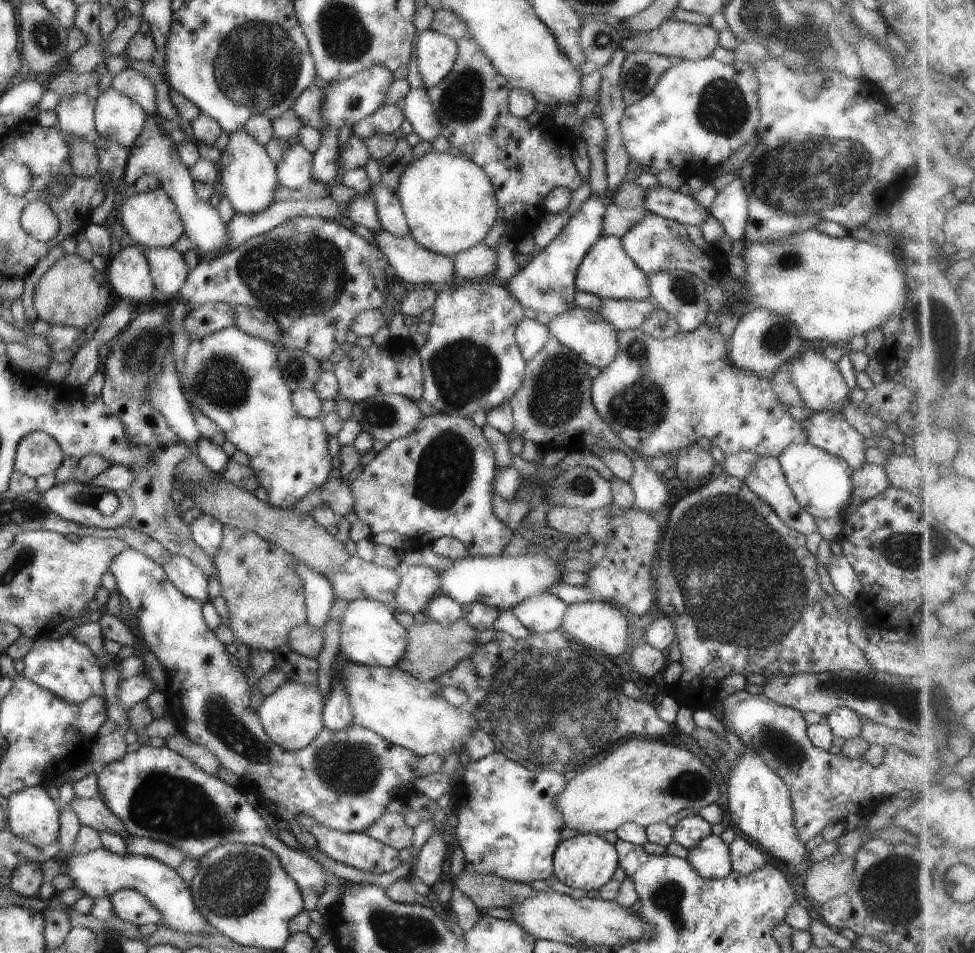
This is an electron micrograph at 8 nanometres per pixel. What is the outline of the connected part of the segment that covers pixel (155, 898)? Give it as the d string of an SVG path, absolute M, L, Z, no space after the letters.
M103 846L87 853L82 853L75 848L69 856L64 857L62 854L60 851L56 856L61 868L60 874L70 876L74 880L74 887L82 889L90 898L110 898L116 891L134 889L161 911L163 921L158 926L191 935L207 935L214 931L211 924L197 909L189 884L176 873L175 869L166 866L163 862L134 853L121 855Z

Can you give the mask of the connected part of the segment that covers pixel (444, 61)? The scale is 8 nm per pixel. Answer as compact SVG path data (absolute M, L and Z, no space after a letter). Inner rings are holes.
M423 30L416 44L418 72L426 89L446 78L458 54L458 43L449 36L433 30Z

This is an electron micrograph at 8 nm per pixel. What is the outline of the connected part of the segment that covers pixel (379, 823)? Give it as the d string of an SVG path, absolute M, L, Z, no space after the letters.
M384 813L364 833L397 851L403 848L411 849L414 829L404 821L402 813Z

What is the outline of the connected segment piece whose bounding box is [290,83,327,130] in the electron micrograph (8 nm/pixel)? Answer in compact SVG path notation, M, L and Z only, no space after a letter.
M312 83L308 88L305 88L300 96L294 101L290 110L302 121L302 125L320 129L327 128L324 125L321 117L323 88L318 88Z

